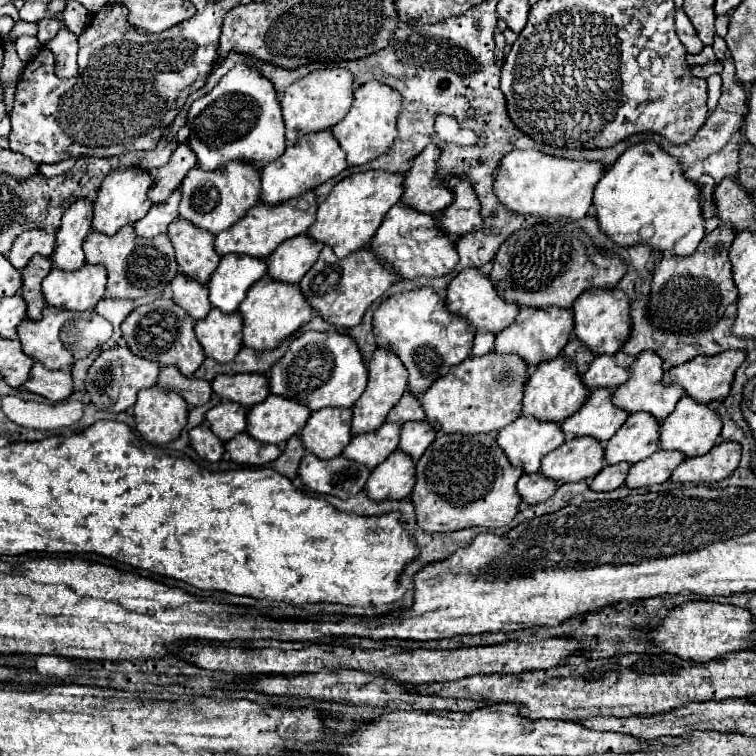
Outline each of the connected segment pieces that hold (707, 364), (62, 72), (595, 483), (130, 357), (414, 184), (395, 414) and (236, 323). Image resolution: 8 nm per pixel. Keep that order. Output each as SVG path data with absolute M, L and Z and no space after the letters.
M728 350L720 352L718 356L696 356L686 364L674 366L668 372L664 372L664 384L680 384L690 398L696 402L714 402L714 400L724 400L732 388L734 382L734 372L736 368L746 360L746 352L742 350Z
M62 28L56 38L52 38L52 42L44 44L56 58L56 74L60 78L72 78L78 72L78 64L76 64L76 54L78 54L78 38Z
M622 462L622 464L614 464L614 466L606 466L604 470L600 470L592 482L590 482L590 490L594 492L608 492L608 490L616 490L618 486L624 484L626 476L628 476L628 468L630 464Z
M116 344L114 348L102 352L90 366L86 378L86 392L92 396L96 408L108 412L124 412L136 402L136 394L142 388L150 388L156 384L158 374L160 374L160 364L138 358L128 350L128 346Z
M434 144L426 146L420 156L410 160L410 170L406 172L402 202L426 214L436 214L452 202L452 188L446 186L444 178L436 172L436 162L442 150Z
M410 390L404 392L402 400L388 414L388 422L396 422L396 424L406 424L410 420L424 420L424 418L426 418L426 414L424 414L418 398Z
M212 308L204 320L196 322L194 330L204 354L218 362L232 362L242 348L242 316L238 310L224 314Z

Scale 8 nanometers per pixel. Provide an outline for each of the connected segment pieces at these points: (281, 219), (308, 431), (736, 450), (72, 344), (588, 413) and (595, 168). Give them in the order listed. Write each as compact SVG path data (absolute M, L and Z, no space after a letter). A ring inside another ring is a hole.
M310 190L308 194L302 194L300 198L292 198L288 202L282 202L282 204L258 202L256 206L252 206L248 210L248 214L244 214L244 218L240 218L240 222L232 224L228 230L224 230L216 236L216 252L220 256L236 252L236 254L248 254L254 258L266 258L284 240L294 238L298 234L304 234L308 230L308 226L312 226L316 210L318 210L318 200L316 200L314 190Z
M322 408L312 412L300 438L306 450L322 460L340 456L344 446L352 440L350 408Z
M720 442L708 454L686 458L674 472L674 482L696 482L712 484L730 476L740 462L740 444L738 442Z
M46 306L42 312L42 320L24 320L18 326L18 336L22 342L24 354L34 358L36 362L42 362L48 370L62 370L72 366L76 360L86 358L90 352L98 350L110 336L112 336L112 324L104 322L102 316L98 316L94 310L84 312L72 312L72 310L56 310L54 306ZM64 328L64 342L60 340L60 332Z
M608 388L592 390L588 402L560 426L566 436L592 436L600 442L610 440L626 422L628 412L612 402Z
M512 150L500 162L494 190L500 202L516 214L580 220L592 206L592 190L604 170L606 166L598 160L570 160L550 156L540 150Z

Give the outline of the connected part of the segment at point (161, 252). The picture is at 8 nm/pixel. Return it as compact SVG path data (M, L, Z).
M122 226L114 236L106 236L100 232L90 232L84 242L86 262L88 264L104 264L108 270L106 298L140 298L140 296L162 296L162 290L172 282L178 272L178 264L174 258L174 246L168 234L158 234L156 238L140 238L134 232L134 226Z

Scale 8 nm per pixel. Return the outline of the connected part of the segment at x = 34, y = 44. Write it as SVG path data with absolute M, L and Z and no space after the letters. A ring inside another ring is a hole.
M20 36L16 40L16 50L18 50L18 56L22 62L30 62L38 52L40 52L40 42L36 36Z

